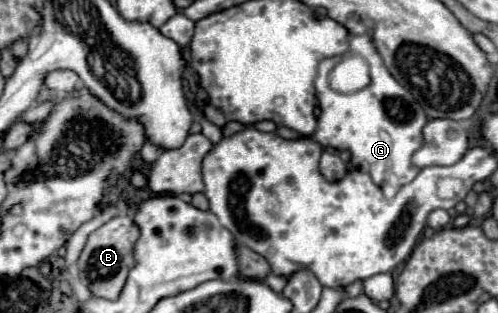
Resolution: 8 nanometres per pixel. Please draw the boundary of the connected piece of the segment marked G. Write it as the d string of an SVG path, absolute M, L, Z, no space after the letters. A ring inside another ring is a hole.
M367 30L365 34L359 34L359 36L355 36L355 38L351 38L351 42L349 42L349 52L347 52L345 56L341 56L341 58L331 58L331 60L323 60L323 62L321 62L321 66L319 66L319 78L315 80L315 88L317 88L317 100L319 100L321 114L319 114L319 124L317 124L317 132L313 134L313 138L315 138L319 144L323 144L323 147L325 148L333 147L337 148L337 150L349 150L349 152L351 152L351 166L353 166L353 168L357 168L357 170L363 170L363 172L371 174L373 182L375 182L375 184L383 190L383 194L385 194L387 198L393 198L393 196L395 196L395 192L397 192L403 184L411 182L411 180L419 174L419 168L411 162L411 156L413 156L413 152L415 152L415 150L419 150L419 148L423 146L423 126L429 122L429 120L427 120L427 114L425 114L425 110L419 106L419 102L413 98L413 94L411 94L407 88L403 88L399 82L395 82L395 78L391 76L391 72L385 68L385 64L383 64L381 56L379 56L379 52L377 52L377 48L375 48L375 44L373 44L373 32L371 32L371 30ZM349 54L357 54L357 56L361 56L361 58L369 64L371 84L369 84L369 86L365 86L363 90L353 92L353 94L339 94L339 92L335 92L335 90L329 86L329 76L327 76L327 72L331 72L331 68L333 68L335 64L339 64L339 62L341 62L345 56L349 56Z

